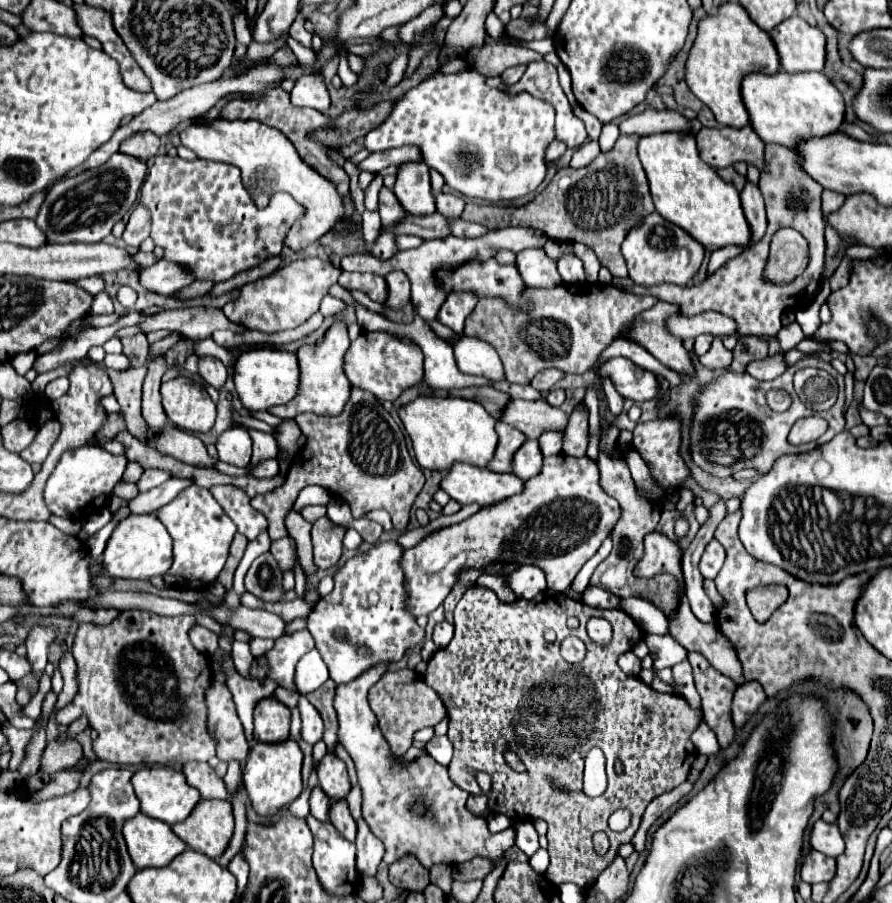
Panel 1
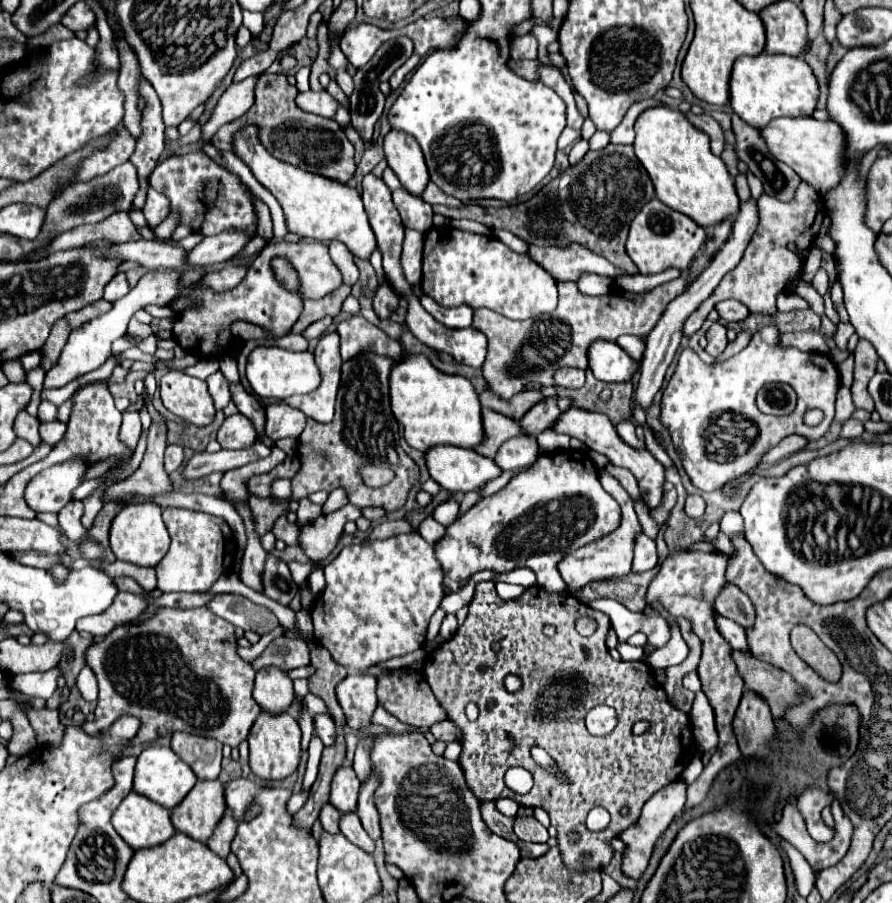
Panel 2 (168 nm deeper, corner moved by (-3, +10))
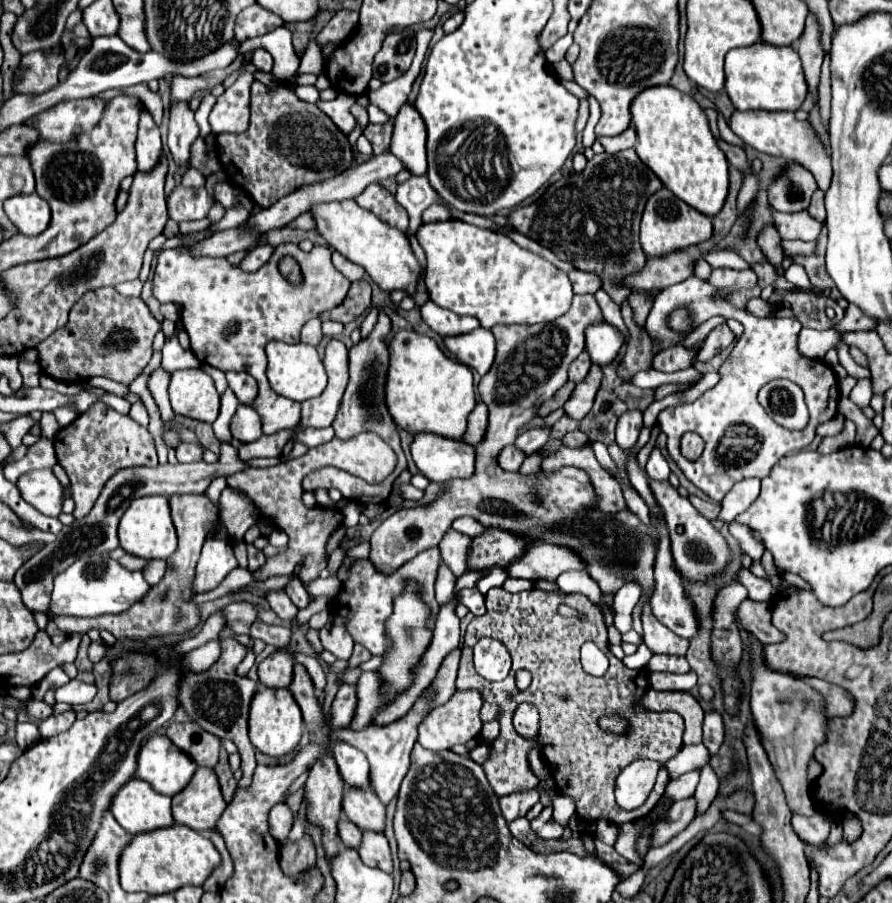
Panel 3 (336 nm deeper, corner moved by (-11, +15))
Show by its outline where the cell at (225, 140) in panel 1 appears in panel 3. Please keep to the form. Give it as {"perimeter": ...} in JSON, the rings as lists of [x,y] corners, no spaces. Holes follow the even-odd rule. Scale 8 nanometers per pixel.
{"perimeter":[[[353,199],[333,201],[313,207],[313,215],[317,221],[317,229],[327,245],[339,251],[343,257],[361,265],[367,275],[379,285],[383,291],[405,291],[409,297],[415,297],[417,285],[421,279],[421,263],[417,261],[407,235],[401,229],[395,229],[383,221],[379,221],[373,213],[361,209]]]}

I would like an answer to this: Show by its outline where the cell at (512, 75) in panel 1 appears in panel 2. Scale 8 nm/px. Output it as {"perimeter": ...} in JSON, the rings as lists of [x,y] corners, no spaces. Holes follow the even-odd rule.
{"perimeter":[[[527,34],[523,38],[513,38],[511,40],[511,58],[513,60],[521,60],[521,58],[531,58],[535,60],[537,58],[537,40],[535,36]]]}

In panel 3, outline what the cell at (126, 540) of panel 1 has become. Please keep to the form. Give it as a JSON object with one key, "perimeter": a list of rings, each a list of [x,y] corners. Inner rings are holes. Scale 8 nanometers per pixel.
{"perimeter":[[[149,495],[149,497],[139,497],[135,499],[125,515],[121,517],[119,523],[119,541],[121,547],[137,557],[143,557],[147,561],[151,559],[167,559],[169,555],[175,553],[177,549],[177,535],[175,535],[175,525],[171,521],[169,513],[169,499],[161,495]]]}

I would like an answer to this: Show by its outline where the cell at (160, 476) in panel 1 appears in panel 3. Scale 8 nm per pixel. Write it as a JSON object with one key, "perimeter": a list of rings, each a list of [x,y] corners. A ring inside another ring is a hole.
{"perimeter":[[[183,443],[177,451],[179,463],[195,463],[203,459],[203,447],[197,443]]]}

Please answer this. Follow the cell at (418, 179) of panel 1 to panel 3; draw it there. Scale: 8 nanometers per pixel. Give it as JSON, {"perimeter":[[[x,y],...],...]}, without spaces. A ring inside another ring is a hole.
{"perimeter":[[[405,103],[397,117],[393,119],[393,141],[391,141],[391,153],[397,155],[405,167],[413,175],[425,175],[427,173],[427,155],[425,155],[425,141],[427,141],[427,129],[423,125],[423,119],[419,117],[419,111],[413,103]]]}

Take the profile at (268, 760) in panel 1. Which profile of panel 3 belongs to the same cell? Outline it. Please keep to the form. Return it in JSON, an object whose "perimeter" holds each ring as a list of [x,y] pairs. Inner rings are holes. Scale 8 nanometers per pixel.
{"perimeter":[[[259,687],[257,695],[251,701],[251,709],[249,709],[251,743],[265,755],[281,757],[281,755],[289,753],[301,741],[301,733],[303,733],[303,717],[301,717],[299,705],[291,697],[291,691]]]}

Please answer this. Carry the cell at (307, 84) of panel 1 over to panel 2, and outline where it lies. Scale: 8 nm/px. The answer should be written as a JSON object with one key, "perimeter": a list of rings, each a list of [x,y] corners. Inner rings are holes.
{"perimeter":[[[307,90],[305,94],[297,94],[295,102],[301,110],[311,112],[311,114],[319,114],[325,118],[333,118],[335,110],[339,106],[339,102],[327,90],[319,90],[319,92]]]}

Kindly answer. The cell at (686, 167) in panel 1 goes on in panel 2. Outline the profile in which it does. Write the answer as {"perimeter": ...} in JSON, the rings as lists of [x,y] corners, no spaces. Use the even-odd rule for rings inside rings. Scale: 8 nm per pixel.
{"perimeter":[[[667,106],[645,110],[635,122],[635,132],[635,154],[649,172],[657,198],[665,206],[687,214],[703,228],[737,216],[741,202],[731,174],[723,160],[711,152],[707,134],[697,130],[679,110]]]}

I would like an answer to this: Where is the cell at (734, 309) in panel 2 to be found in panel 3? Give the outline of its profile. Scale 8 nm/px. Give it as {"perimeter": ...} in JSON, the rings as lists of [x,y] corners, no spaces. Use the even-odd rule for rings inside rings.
{"perimeter":[[[751,299],[747,303],[747,311],[755,313],[757,317],[773,317],[775,315],[775,307],[763,299]]]}

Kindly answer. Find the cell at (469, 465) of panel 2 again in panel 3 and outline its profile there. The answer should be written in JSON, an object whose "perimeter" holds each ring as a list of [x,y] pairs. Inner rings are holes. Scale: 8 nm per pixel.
{"perimeter":[[[417,433],[411,443],[411,457],[421,475],[435,483],[471,477],[475,471],[475,449],[461,439]]]}

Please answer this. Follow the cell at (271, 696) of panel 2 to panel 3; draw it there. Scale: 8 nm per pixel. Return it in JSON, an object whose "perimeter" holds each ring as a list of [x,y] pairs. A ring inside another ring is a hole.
{"perimeter":[[[275,651],[259,663],[259,681],[265,687],[289,687],[293,679],[293,657],[287,651]]]}

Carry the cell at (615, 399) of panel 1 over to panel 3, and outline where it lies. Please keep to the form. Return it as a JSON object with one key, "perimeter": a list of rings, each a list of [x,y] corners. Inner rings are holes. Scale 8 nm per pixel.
{"perimeter":[[[655,447],[653,453],[649,455],[649,461],[645,465],[645,471],[647,475],[653,479],[653,481],[667,481],[669,479],[669,465],[667,465],[667,459],[661,455],[661,451]]]}

